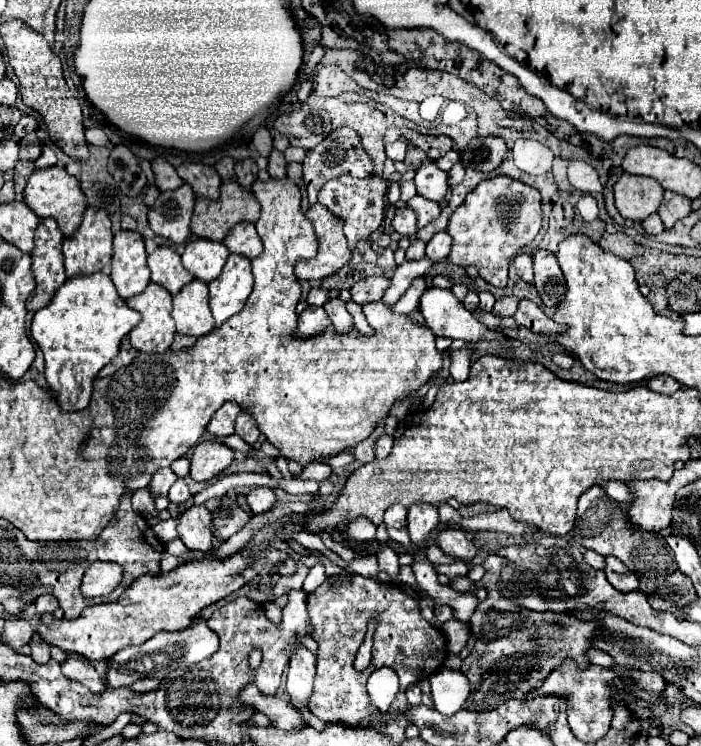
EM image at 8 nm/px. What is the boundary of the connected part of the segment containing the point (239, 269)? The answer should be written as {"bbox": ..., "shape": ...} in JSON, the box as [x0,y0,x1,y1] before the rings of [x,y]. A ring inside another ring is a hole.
{"bbox":[208,255,252,327],"shape":[[[230,255],[220,277],[208,283],[210,309],[214,315],[214,327],[220,327],[232,315],[244,309],[246,299],[252,293],[252,269],[250,261],[242,255]]]}

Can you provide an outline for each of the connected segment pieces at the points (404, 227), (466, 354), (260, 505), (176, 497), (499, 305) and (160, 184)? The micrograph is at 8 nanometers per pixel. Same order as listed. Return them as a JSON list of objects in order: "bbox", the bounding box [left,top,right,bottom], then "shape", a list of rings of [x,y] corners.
[{"bbox":[392,207,418,237],"shape":[[[408,207],[396,211],[396,215],[394,215],[394,219],[392,219],[392,227],[394,227],[394,231],[400,233],[402,237],[414,237],[416,231],[418,231],[416,217],[414,217],[414,213],[412,213]]]},{"bbox":[450,345,472,381],"shape":[[[472,345],[464,347],[456,353],[452,353],[452,365],[450,365],[450,373],[454,377],[454,381],[464,381],[468,377],[468,369],[470,369],[470,355],[472,355]]]},{"bbox":[246,487,276,515],"shape":[[[254,487],[254,489],[250,489],[250,493],[246,495],[246,501],[248,501],[252,513],[254,513],[254,515],[260,515],[260,513],[266,513],[266,511],[274,505],[276,495],[274,495],[274,491],[268,489],[268,487]]]},{"bbox":[168,479,190,503],"shape":[[[178,479],[172,487],[170,487],[170,491],[168,491],[168,499],[172,501],[172,503],[182,503],[182,501],[186,501],[190,497],[190,491],[188,491],[188,487],[186,487],[186,483],[182,481],[182,479]]]},{"bbox":[492,297,519,317],"shape":[[[502,297],[502,299],[498,299],[498,301],[496,301],[496,305],[494,305],[492,313],[494,313],[494,315],[500,315],[500,317],[508,317],[508,315],[514,315],[514,311],[516,311],[518,303],[519,299],[517,297]]]},{"bbox":[152,157,184,191],"shape":[[[162,157],[152,161],[152,171],[156,175],[156,187],[160,191],[168,191],[168,189],[178,189],[184,181],[180,179],[180,175],[176,173],[176,169]]]}]

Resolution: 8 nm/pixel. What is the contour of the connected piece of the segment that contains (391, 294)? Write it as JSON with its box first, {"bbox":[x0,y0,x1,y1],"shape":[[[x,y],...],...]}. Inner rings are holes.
{"bbox":[382,259,430,307],"shape":[[[422,259],[422,261],[404,261],[402,265],[396,267],[392,279],[390,279],[390,287],[386,289],[386,293],[382,295],[382,303],[392,307],[404,293],[406,289],[410,287],[412,279],[416,277],[422,277],[428,269],[430,269],[430,259]]]}

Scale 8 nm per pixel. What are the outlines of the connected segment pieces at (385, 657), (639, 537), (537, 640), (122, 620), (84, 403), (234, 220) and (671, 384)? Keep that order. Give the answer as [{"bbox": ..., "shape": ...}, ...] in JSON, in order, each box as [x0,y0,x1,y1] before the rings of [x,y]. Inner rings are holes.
[{"bbox":[306,575,446,727],"shape":[[[334,575],[308,595],[306,605],[318,643],[318,669],[308,709],[326,723],[362,727],[362,723],[378,715],[366,695],[366,679],[374,669],[392,667],[400,677],[400,691],[406,691],[410,685],[436,673],[446,659],[446,637],[422,617],[418,599],[396,583],[380,583],[364,575],[352,575],[350,579]],[[370,619],[378,621],[372,635],[372,661],[364,671],[358,671],[354,657],[364,641]]]},{"bbox":[570,485,678,579],"shape":[[[602,485],[590,487],[578,499],[578,515],[576,515],[576,525],[570,533],[570,541],[584,549],[592,549],[604,557],[606,555],[618,557],[638,579],[658,579],[674,573],[678,565],[674,561],[674,553],[670,553],[670,545],[666,543],[666,537],[662,537],[656,531],[642,531],[638,525],[630,521],[628,511],[630,509],[626,507],[626,503],[618,503],[612,497],[608,497]],[[594,515],[618,515],[618,517],[610,517],[602,521],[594,531]]]},{"bbox":[460,555,610,711],"shape":[[[488,555],[482,563],[486,575],[474,583],[476,587],[486,589],[488,595],[470,619],[470,629],[478,641],[460,669],[470,681],[470,695],[464,703],[464,709],[468,711],[492,711],[508,699],[524,699],[566,659],[574,659],[580,667],[588,667],[588,651],[598,637],[598,629],[604,629],[604,617],[610,615],[608,611],[602,611],[596,619],[582,621],[572,613],[528,611],[504,597],[498,589],[498,577],[508,565],[510,561],[504,557]]]},{"bbox":[36,555,252,661],"shape":[[[232,555],[224,561],[214,557],[204,557],[198,561],[180,565],[178,569],[170,573],[162,573],[158,577],[138,577],[132,585],[126,587],[126,591],[118,597],[118,601],[86,607],[82,615],[74,621],[60,619],[54,625],[40,623],[36,631],[46,639],[46,643],[58,645],[60,649],[68,653],[82,655],[90,661],[108,659],[124,647],[142,645],[144,641],[154,637],[154,633],[180,631],[188,627],[190,621],[204,607],[244,587],[244,579],[240,577],[240,573],[250,563],[252,559],[246,555]]]},{"bbox":[30,273,140,411],"shape":[[[106,273],[66,279],[50,305],[34,313],[30,333],[44,353],[46,381],[62,411],[78,411],[88,407],[92,381],[96,379],[98,371],[118,353],[122,337],[128,335],[138,323],[140,313],[126,305]]]},{"bbox":[192,181,260,241],"shape":[[[224,181],[218,201],[196,199],[192,215],[192,233],[210,241],[224,241],[228,231],[242,223],[256,223],[260,217],[260,203],[252,193],[242,189],[236,181]]]},{"bbox":[648,375,682,395],"shape":[[[658,375],[658,377],[652,377],[652,379],[648,381],[648,389],[656,391],[656,393],[662,393],[662,395],[672,395],[672,393],[676,393],[680,387],[682,387],[682,385],[680,385],[676,379],[666,377],[666,375]]]}]

